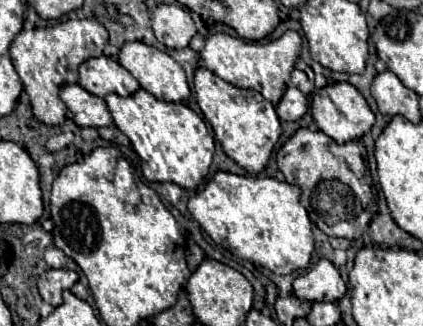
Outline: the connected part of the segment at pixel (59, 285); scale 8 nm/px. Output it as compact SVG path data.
M61 268L61 270L47 270L45 274L41 274L37 286L45 302L49 302L51 306L59 306L63 302L61 292L69 290L75 282L77 282L77 274L73 270Z

